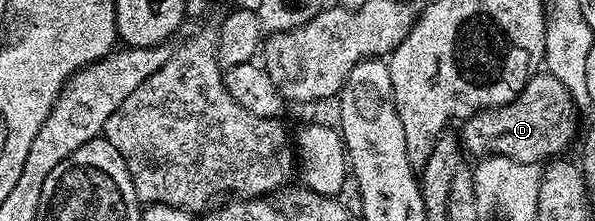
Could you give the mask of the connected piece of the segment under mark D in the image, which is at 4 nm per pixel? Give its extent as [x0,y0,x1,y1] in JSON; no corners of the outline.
[460,72,579,164]

